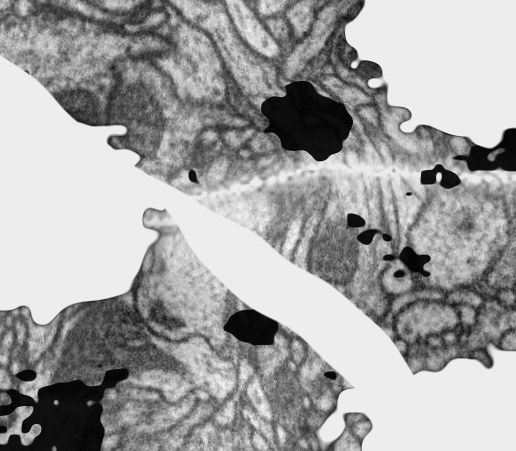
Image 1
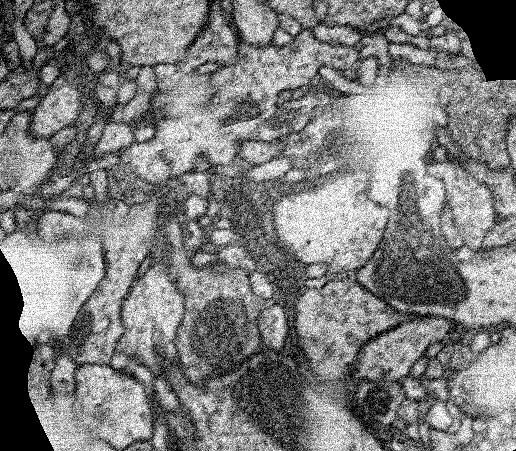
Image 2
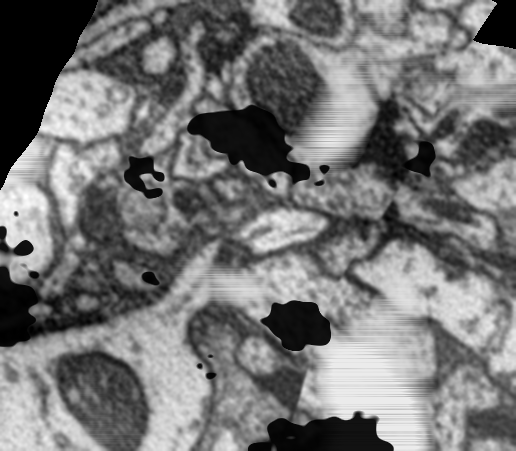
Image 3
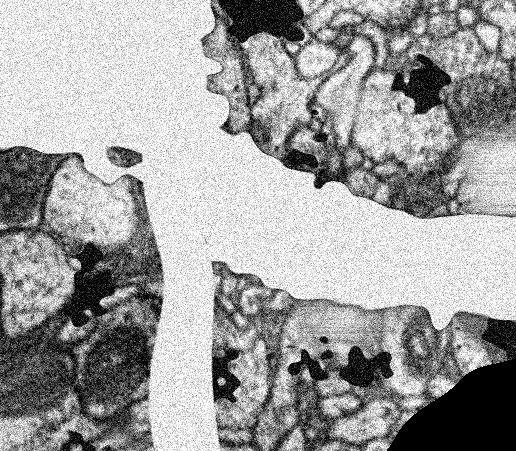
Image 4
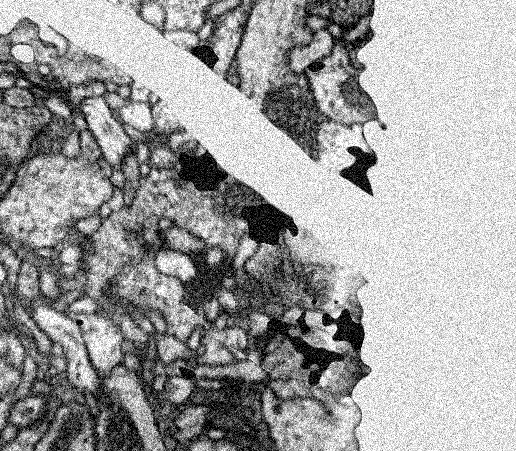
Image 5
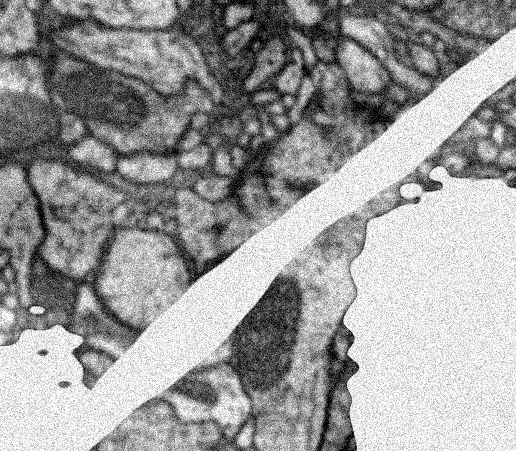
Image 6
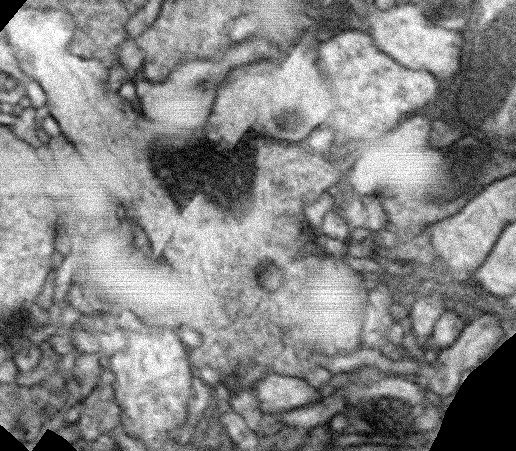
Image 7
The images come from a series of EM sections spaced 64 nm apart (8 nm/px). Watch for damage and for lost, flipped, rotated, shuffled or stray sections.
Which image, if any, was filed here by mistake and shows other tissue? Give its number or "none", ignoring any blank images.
3

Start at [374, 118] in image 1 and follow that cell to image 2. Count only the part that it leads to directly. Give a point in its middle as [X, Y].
[58, 141]

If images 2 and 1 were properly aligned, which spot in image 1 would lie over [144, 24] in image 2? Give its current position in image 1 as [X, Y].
[456, 223]

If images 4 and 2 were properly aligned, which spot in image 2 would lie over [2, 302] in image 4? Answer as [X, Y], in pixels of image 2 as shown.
[345, 357]

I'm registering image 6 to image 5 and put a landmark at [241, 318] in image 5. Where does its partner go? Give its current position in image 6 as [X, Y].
[220, 159]

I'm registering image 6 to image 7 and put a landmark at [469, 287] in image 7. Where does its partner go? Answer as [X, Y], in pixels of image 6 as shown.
[187, 27]

